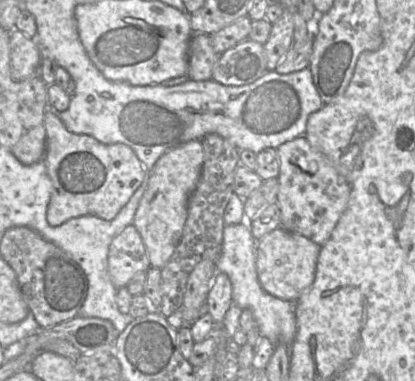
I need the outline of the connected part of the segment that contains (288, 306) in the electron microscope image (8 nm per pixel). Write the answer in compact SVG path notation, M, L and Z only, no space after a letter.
M244 212L244 220L239 223L239 224L234 224L234 225L226 225L224 226L224 231L223 231L223 248L222 248L222 253L220 258L218 259L218 261L216 262L216 267L217 267L217 272L222 272L225 273L230 281L231 281L231 285L232 285L232 302L234 304L236 304L241 310L244 309L249 309L252 314L253 317L256 321L257 327L259 329L260 335L261 337L266 337L270 340L270 342L276 346L276 344L286 344L288 346L291 346L294 339L295 339L295 335L296 335L296 331L297 331L297 324L296 324L296 307L295 307L295 303L296 301L287 301L287 300L283 300L280 298L277 298L271 294L269 294L268 292L266 292L260 285L259 280L258 280L258 275L257 275L257 271L256 271L256 242L257 240L253 237L251 230L249 228L249 221L247 221L245 219L245 212Z

